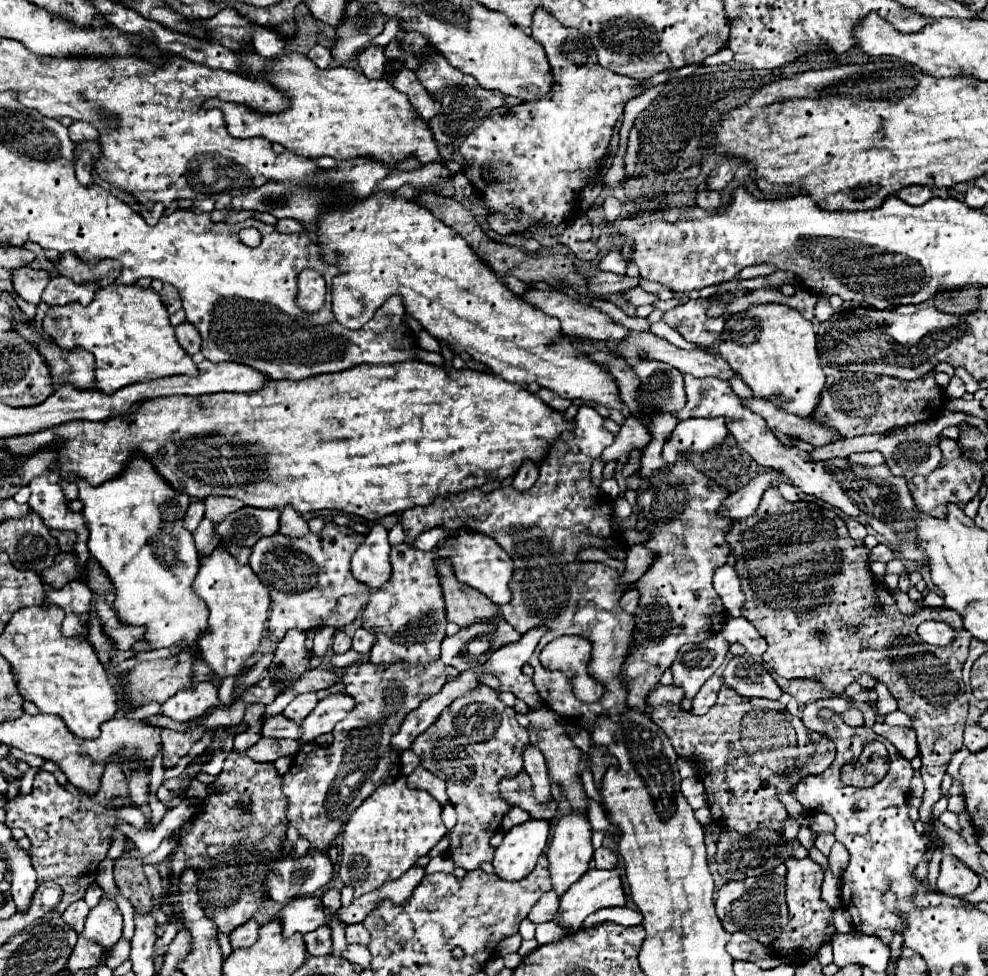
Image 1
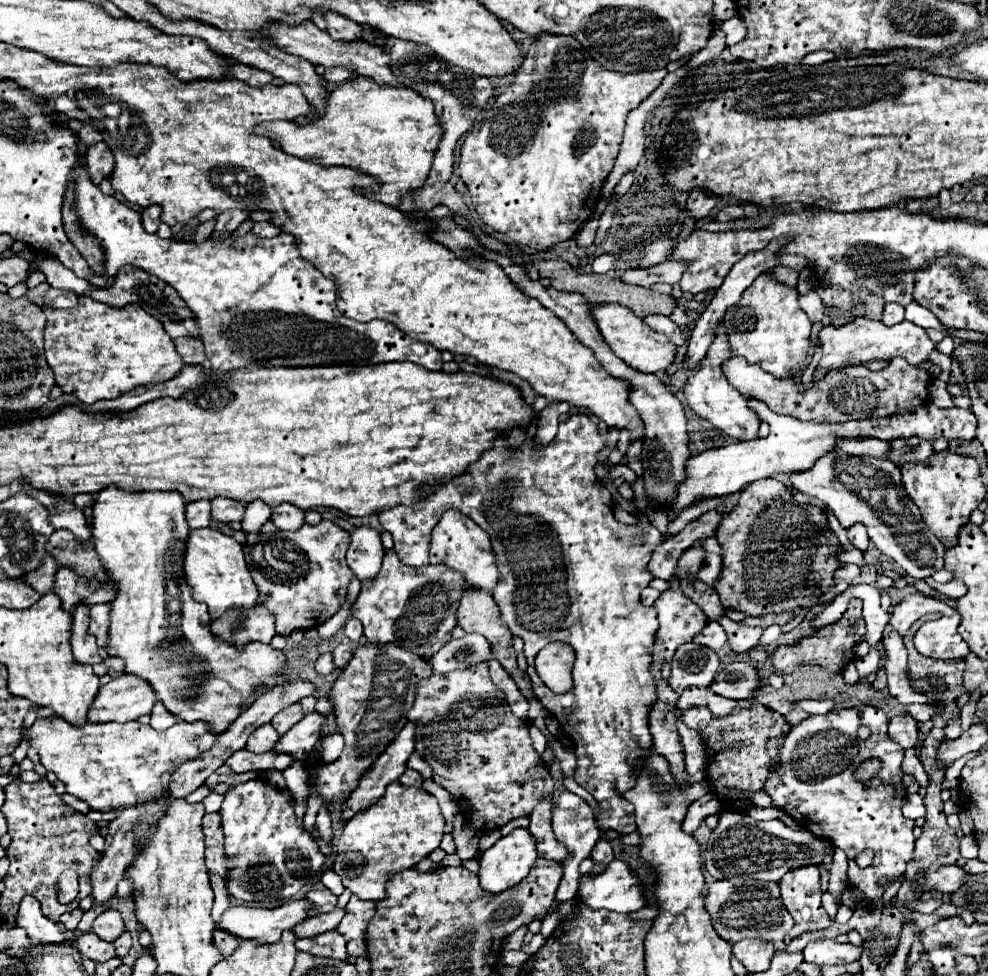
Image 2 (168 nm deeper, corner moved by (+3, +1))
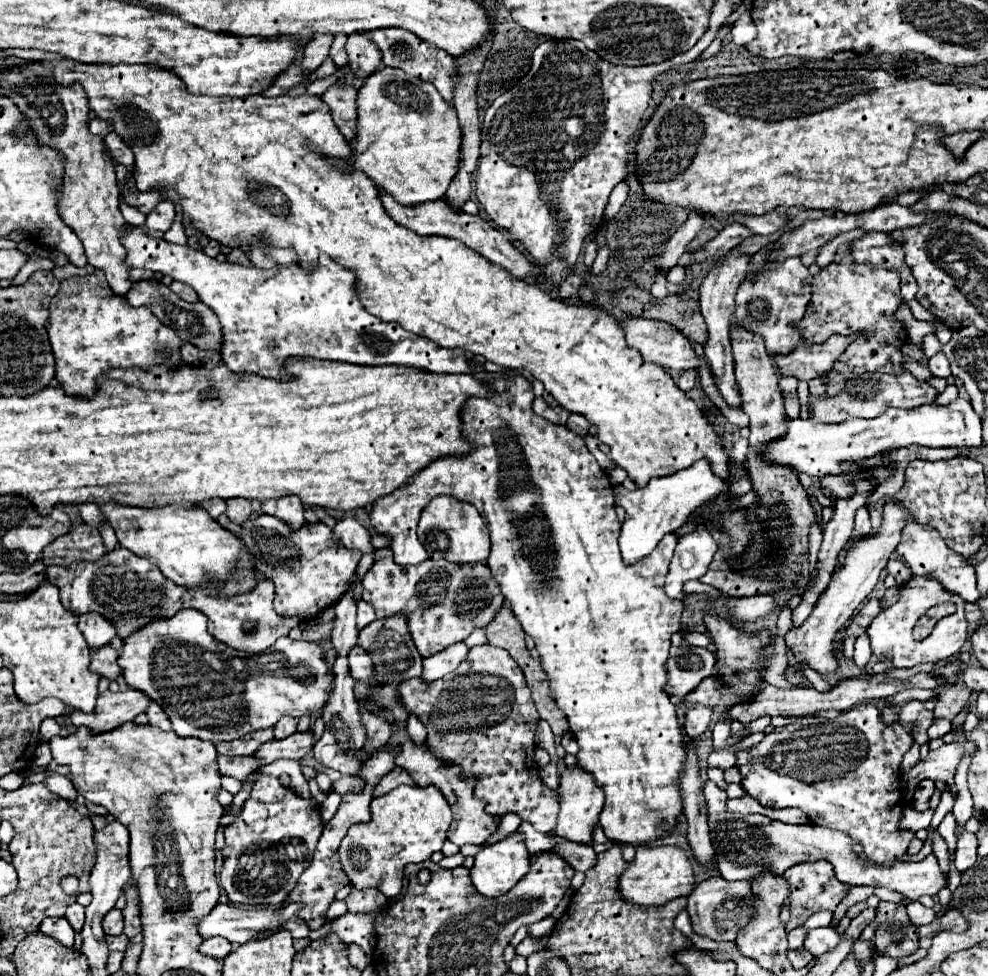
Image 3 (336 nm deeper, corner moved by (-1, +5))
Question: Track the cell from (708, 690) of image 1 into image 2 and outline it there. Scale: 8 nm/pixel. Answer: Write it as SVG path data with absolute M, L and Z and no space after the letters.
M704 706L700 708L690 708L686 712L682 712L682 722L686 722L688 728L694 728L694 730L704 730L712 720L712 714L710 710L706 710Z

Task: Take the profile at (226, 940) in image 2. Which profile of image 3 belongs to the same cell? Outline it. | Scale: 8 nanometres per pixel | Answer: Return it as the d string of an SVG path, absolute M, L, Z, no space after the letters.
M214 936L214 938L206 938L206 940L202 942L200 950L202 950L202 954L206 954L206 956L212 956L212 958L222 960L224 956L228 956L228 954L230 954L232 944L230 944L230 942L226 942L226 938Z

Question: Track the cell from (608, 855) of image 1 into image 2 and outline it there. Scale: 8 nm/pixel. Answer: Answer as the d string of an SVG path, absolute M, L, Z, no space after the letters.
M600 838L598 844L594 846L590 858L592 858L594 862L600 862L600 864L610 864L610 862L614 860L614 854L612 854L612 846L608 844L608 840Z

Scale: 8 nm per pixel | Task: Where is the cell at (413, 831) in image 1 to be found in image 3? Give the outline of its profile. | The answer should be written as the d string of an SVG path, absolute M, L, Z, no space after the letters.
M398 786L372 802L370 822L350 826L338 856L340 864L354 888L378 888L386 898L402 892L404 866L408 862L424 862L430 854L442 850L452 810L436 786Z

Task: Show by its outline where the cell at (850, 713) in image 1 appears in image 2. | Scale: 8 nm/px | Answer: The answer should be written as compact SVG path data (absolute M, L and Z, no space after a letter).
M900 712L890 720L888 736L894 742L898 742L902 748L912 748L918 738L918 722L912 716Z

